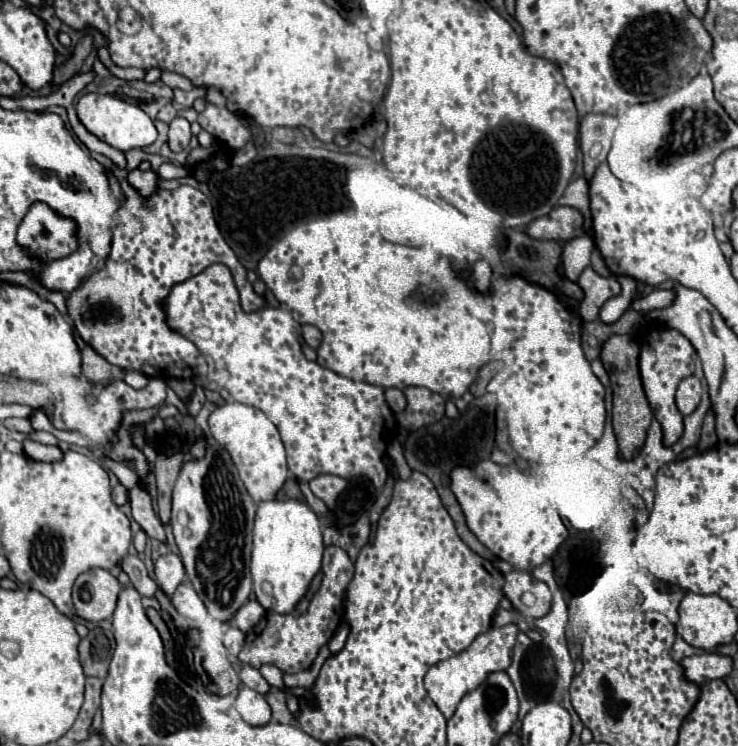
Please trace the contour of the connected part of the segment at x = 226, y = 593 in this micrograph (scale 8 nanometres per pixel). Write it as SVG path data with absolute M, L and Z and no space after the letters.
M210 443L204 457L190 459L182 465L174 485L170 525L188 581L204 601L210 617L218 621L232 619L252 591L250 549L254 515L256 503L222 445Z

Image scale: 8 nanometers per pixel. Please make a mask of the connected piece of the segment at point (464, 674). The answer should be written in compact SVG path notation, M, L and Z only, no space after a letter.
M506 625L506 627L490 629L488 633L478 635L476 641L466 651L430 667L430 671L426 673L426 679L424 679L426 691L428 691L430 699L436 703L436 707L442 711L444 717L452 717L460 699L468 691L480 687L488 679L490 673L506 671L510 667L516 637L518 637L518 625Z

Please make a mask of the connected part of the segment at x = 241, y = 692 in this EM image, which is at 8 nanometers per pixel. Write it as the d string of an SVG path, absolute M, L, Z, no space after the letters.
M240 685L234 707L242 715L242 719L250 725L266 725L272 717L270 715L270 705L266 703L264 695L246 687L246 685Z

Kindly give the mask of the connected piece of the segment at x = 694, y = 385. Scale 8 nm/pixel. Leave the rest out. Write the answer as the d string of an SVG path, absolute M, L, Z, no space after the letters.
M686 377L680 381L676 391L676 405L682 415L690 415L696 411L702 397L702 385L696 377Z

